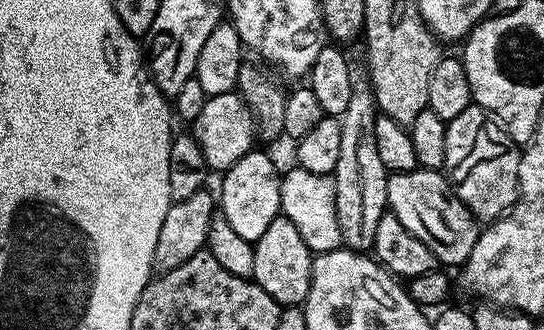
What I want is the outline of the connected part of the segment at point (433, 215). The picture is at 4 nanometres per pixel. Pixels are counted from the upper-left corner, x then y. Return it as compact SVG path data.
M415 169L391 174L388 178L388 210L412 233L420 237L428 249L432 249L435 260L442 263L465 264L472 253L480 234L479 220L466 208L464 201L456 197L450 180L438 169Z

